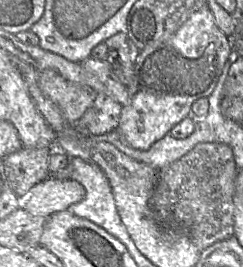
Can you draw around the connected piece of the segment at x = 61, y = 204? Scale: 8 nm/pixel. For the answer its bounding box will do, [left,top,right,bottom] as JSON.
[20,178,85,217]

